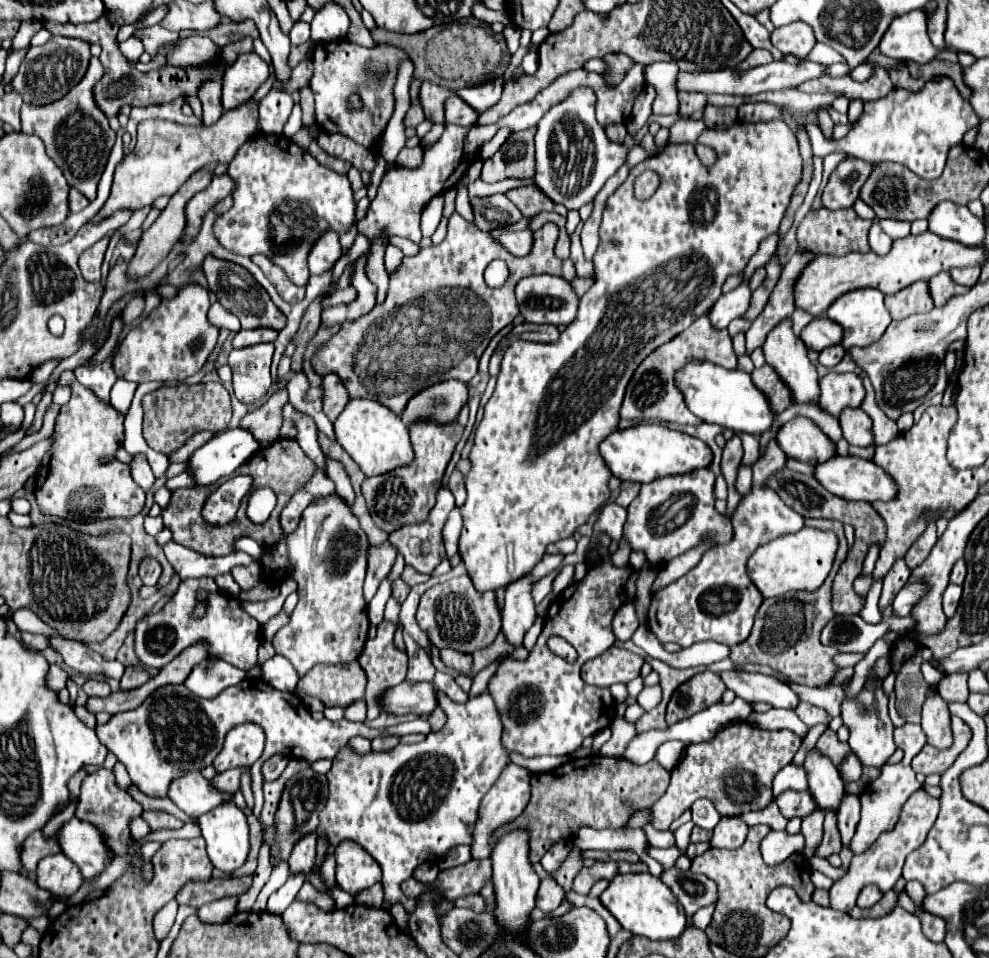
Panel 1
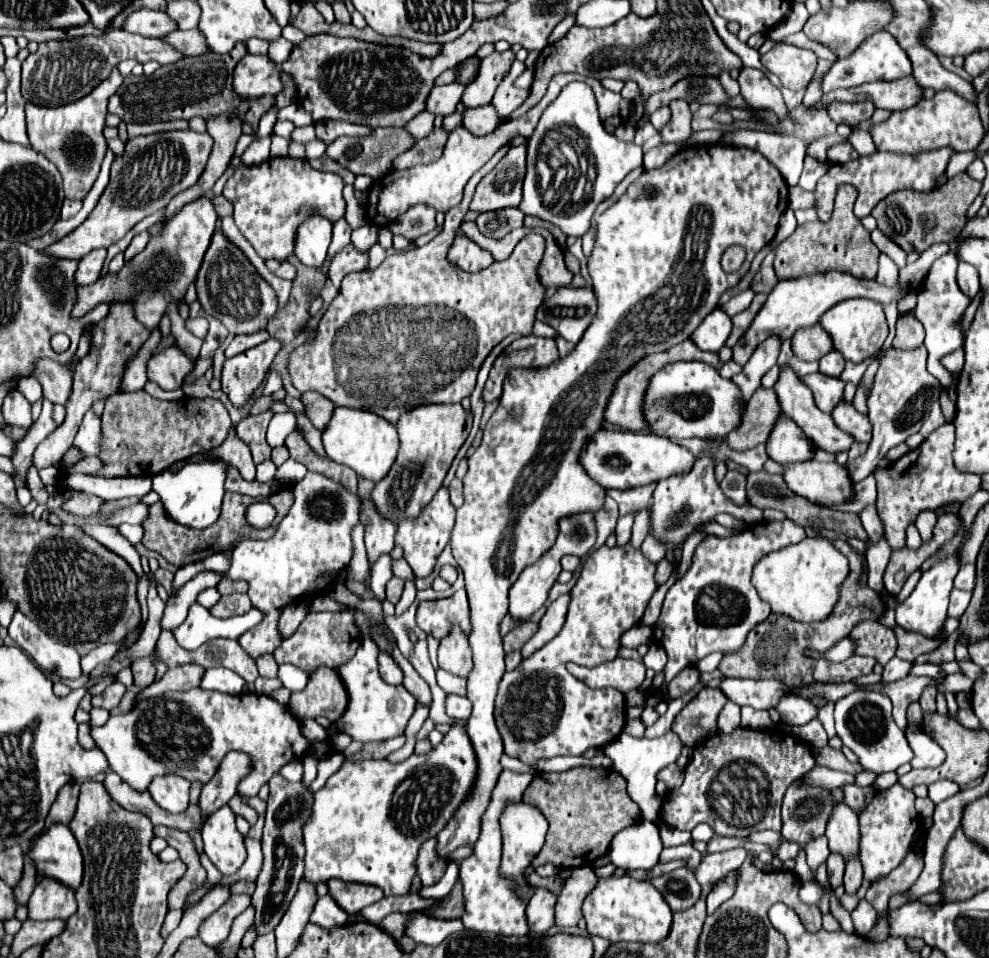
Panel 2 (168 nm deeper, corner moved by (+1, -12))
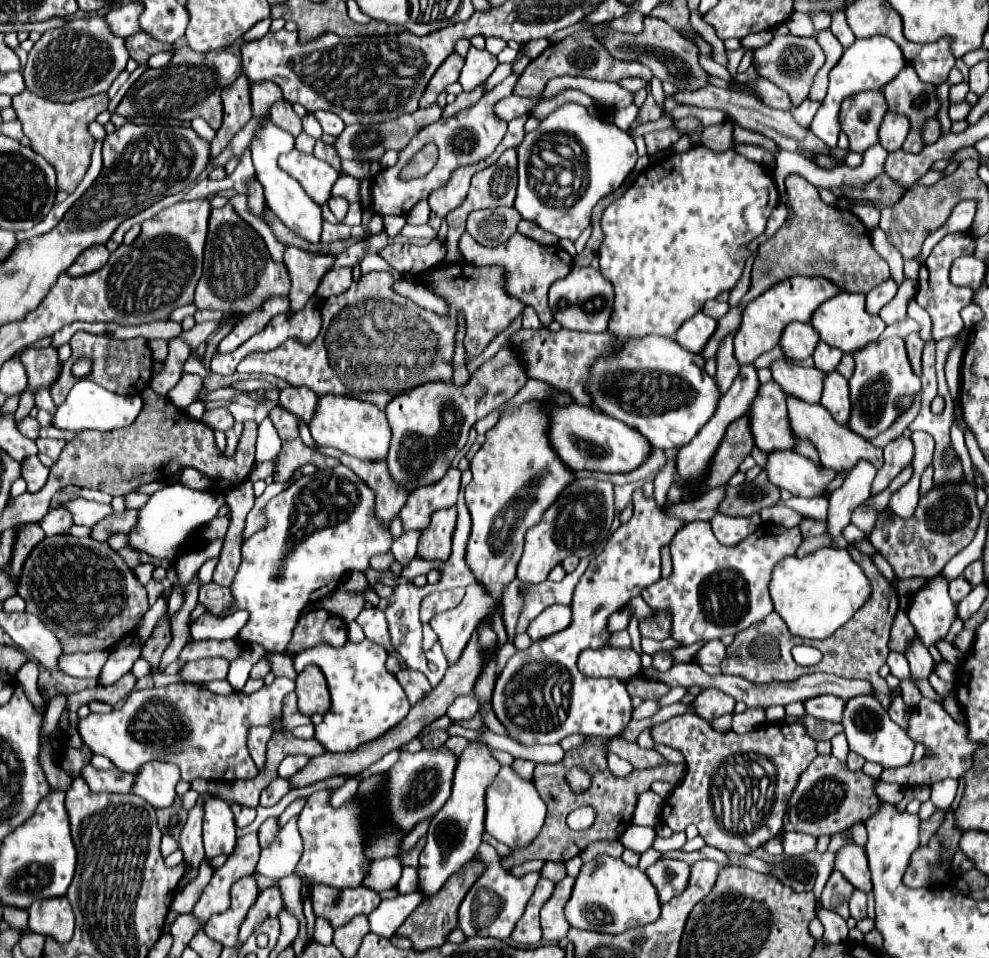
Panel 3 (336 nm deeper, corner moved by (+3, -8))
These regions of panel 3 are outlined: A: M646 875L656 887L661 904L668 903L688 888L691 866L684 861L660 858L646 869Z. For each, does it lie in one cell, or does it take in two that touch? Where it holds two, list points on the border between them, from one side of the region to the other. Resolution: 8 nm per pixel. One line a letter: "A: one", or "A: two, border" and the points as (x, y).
A: one

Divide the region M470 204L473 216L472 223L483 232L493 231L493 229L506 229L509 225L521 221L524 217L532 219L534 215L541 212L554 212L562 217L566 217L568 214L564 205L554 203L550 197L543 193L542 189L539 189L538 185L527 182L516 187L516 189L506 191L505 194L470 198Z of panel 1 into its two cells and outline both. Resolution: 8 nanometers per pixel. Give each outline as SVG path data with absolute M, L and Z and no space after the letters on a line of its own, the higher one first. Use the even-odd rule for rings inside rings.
M525 182L520 187L516 187L516 189L506 191L504 195L518 207L523 218L529 217L532 219L534 215L538 215L541 212L554 212L562 217L566 217L568 214L568 210L564 205L551 201L551 198L547 197L542 189L539 189L538 185L533 183Z
M504 194L470 198L472 223L483 232L506 229L522 220L518 207Z

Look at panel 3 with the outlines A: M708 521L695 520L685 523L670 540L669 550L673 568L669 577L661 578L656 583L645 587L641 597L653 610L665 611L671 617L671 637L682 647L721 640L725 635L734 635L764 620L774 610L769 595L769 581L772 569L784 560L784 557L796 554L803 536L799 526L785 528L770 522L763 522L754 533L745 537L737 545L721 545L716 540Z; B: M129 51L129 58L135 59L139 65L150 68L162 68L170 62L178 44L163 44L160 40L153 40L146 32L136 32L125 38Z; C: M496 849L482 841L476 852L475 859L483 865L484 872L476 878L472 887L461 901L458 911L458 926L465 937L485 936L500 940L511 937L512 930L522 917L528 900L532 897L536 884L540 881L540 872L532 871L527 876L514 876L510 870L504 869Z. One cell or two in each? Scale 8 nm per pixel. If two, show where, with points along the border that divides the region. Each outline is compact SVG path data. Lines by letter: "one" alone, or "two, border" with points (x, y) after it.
A: one
B: two, border (172, 52), (160, 51), (154, 53), (147, 59), (147, 64)
C: one

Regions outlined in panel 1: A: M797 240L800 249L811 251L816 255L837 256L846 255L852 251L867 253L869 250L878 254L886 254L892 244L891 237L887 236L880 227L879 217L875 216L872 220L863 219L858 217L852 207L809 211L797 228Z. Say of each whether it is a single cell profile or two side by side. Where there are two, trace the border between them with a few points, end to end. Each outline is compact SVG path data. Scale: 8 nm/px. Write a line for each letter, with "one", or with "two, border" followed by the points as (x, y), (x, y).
A: two, border (872, 220), (867, 231), (867, 242), (870, 249)

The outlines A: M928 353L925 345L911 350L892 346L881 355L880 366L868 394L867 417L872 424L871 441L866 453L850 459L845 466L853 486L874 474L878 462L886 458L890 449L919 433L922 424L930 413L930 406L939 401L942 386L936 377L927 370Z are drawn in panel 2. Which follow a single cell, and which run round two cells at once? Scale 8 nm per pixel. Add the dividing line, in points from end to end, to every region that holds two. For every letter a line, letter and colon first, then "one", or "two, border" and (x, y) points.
A: one

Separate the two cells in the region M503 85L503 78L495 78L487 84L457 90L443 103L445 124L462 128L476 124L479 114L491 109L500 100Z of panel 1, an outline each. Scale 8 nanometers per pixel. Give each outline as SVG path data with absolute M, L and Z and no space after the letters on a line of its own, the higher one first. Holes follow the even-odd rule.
M495 78L487 84L464 87L455 93L462 101L467 103L467 106L475 109L476 113L483 113L487 109L491 109L496 105L496 102L502 97L502 90L504 85L503 78Z
M450 95L443 103L445 124L460 125L462 128L471 127L478 121L479 113L467 106L465 101L456 95Z

